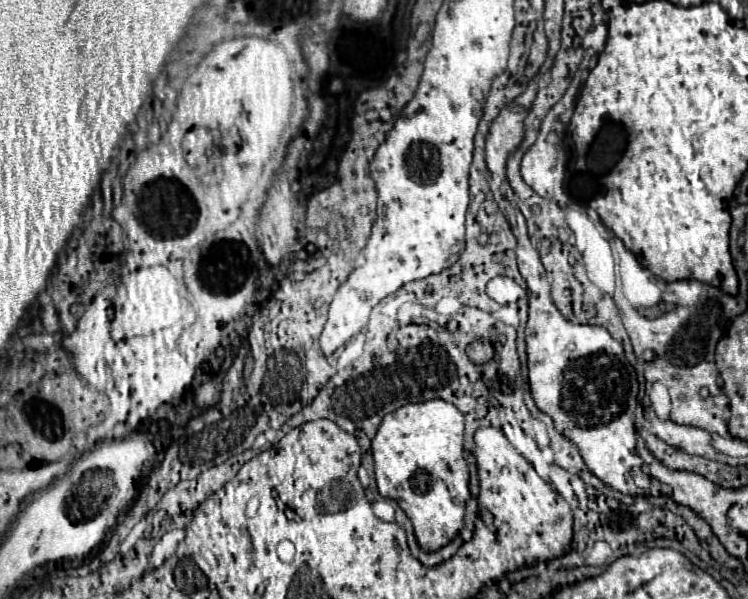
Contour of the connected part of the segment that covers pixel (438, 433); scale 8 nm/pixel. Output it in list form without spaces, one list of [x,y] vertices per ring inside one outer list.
[[[430,399],[424,403],[404,405],[402,409],[388,413],[382,419],[372,441],[372,457],[374,457],[378,491],[386,499],[394,499],[402,507],[402,511],[410,517],[416,531],[418,545],[424,551],[436,551],[444,547],[462,529],[464,507],[470,497],[468,467],[462,457],[464,453],[462,433],[464,433],[464,415],[458,411],[458,407],[442,399]]]

